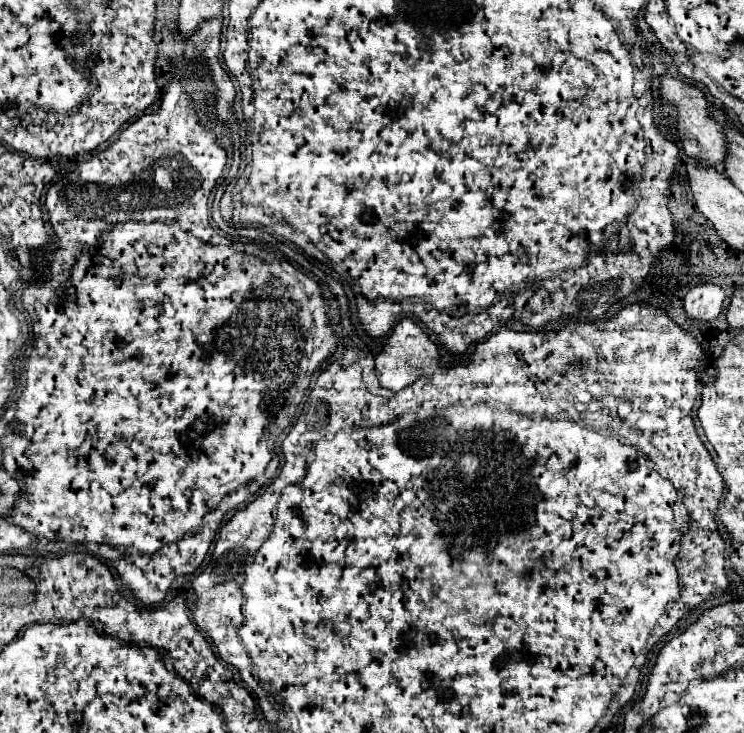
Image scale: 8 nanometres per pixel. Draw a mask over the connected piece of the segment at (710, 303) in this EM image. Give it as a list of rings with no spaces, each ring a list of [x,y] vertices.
[[[707,283],[693,287],[685,297],[685,311],[695,321],[715,321],[723,311],[725,293],[719,285]]]

